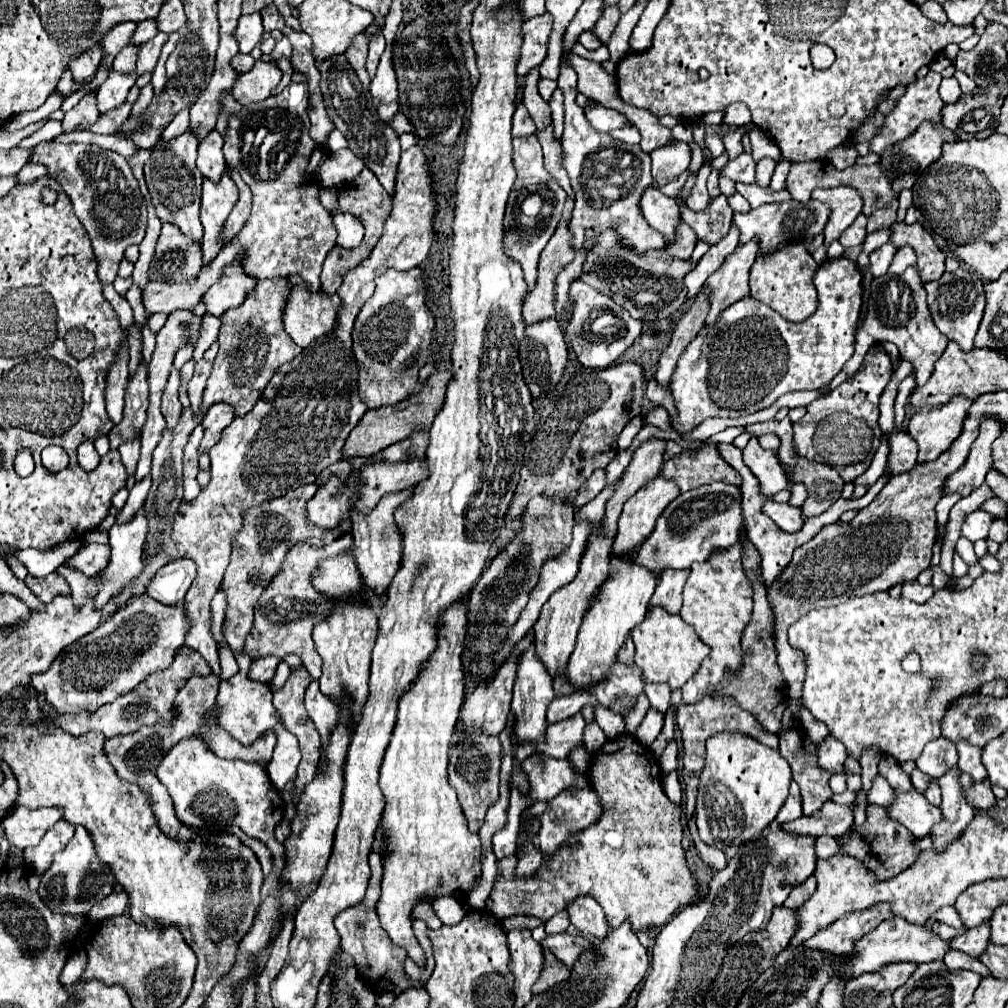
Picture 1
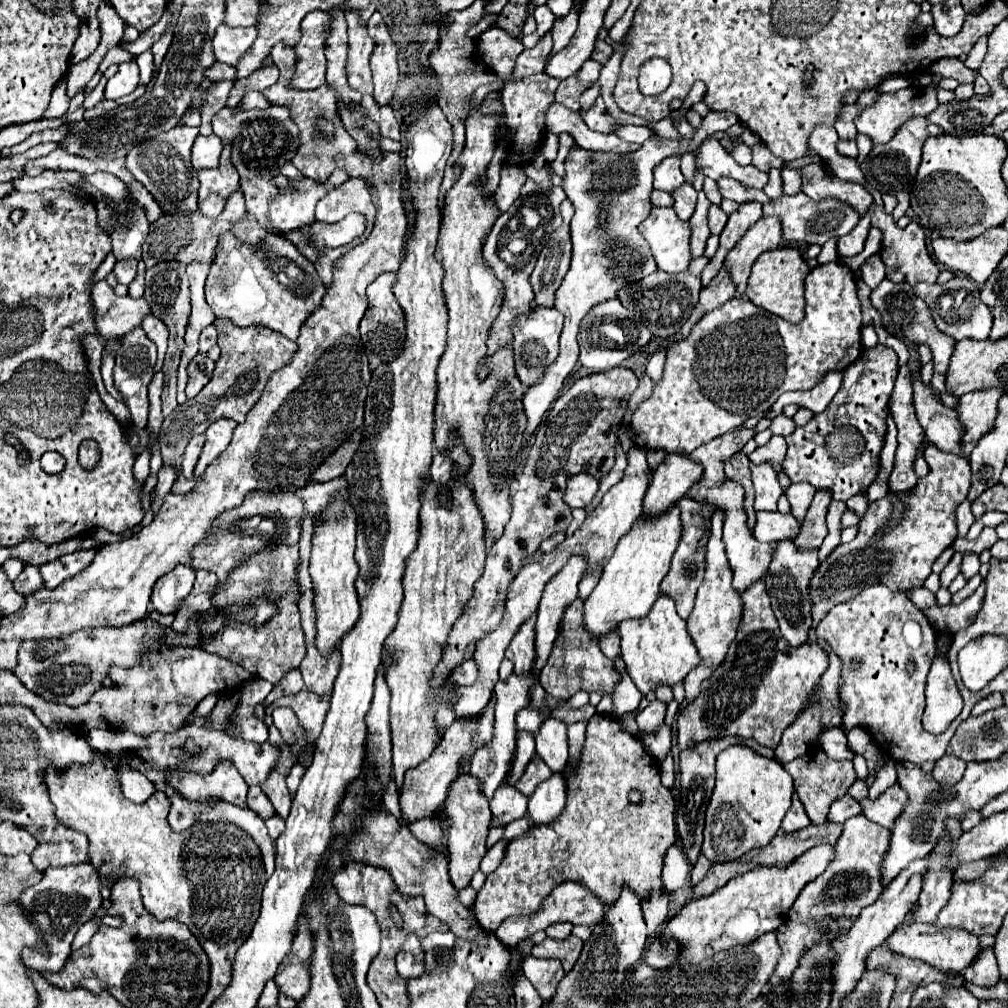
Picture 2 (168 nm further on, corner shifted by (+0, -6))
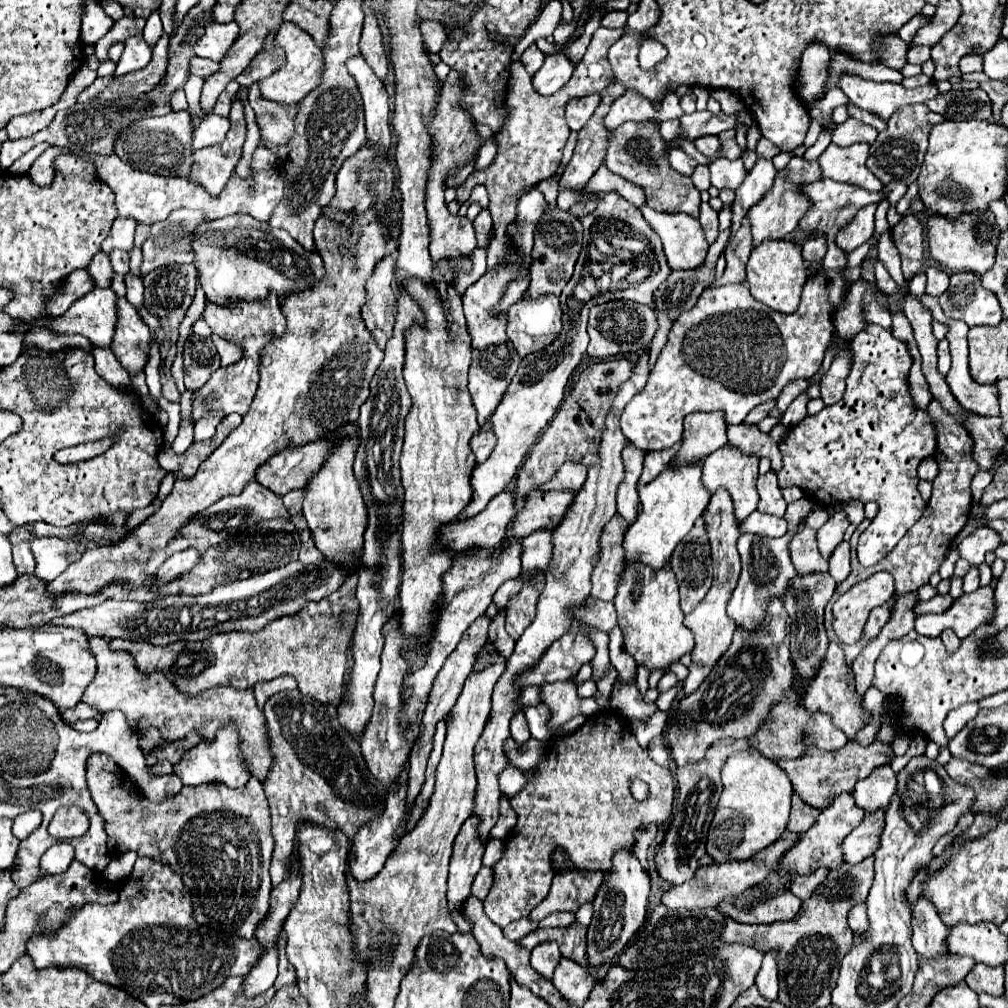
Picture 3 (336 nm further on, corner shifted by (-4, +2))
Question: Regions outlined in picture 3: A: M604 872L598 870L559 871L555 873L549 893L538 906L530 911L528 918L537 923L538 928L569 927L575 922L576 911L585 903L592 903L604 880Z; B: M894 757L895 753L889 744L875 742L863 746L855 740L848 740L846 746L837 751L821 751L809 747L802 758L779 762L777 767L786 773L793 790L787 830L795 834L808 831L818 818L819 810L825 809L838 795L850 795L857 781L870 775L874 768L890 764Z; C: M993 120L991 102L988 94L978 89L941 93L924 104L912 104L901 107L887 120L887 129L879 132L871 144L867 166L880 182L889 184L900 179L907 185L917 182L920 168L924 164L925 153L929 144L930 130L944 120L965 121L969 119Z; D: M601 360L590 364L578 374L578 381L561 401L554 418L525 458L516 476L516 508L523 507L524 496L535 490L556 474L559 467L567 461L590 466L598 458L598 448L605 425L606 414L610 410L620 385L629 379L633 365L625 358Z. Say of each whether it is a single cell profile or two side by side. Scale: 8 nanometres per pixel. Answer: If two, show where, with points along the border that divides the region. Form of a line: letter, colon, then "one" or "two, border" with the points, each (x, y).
A: two, border (574, 914), (570, 910), (555, 911), (547, 914), (537, 923)
B: two, border (793, 794), (796, 794), (803, 802), (814, 806), (818, 810)
C: two, border (925, 104), (930, 111), (939, 113), (945, 119)
D: one

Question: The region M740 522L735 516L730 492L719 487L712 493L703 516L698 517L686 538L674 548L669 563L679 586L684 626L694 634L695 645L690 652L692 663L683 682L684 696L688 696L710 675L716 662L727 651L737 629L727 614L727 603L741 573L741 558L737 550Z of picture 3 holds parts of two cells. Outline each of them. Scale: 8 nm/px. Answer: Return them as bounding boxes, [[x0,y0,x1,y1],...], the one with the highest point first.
[[683,487,741,696],[669,516,713,614]]

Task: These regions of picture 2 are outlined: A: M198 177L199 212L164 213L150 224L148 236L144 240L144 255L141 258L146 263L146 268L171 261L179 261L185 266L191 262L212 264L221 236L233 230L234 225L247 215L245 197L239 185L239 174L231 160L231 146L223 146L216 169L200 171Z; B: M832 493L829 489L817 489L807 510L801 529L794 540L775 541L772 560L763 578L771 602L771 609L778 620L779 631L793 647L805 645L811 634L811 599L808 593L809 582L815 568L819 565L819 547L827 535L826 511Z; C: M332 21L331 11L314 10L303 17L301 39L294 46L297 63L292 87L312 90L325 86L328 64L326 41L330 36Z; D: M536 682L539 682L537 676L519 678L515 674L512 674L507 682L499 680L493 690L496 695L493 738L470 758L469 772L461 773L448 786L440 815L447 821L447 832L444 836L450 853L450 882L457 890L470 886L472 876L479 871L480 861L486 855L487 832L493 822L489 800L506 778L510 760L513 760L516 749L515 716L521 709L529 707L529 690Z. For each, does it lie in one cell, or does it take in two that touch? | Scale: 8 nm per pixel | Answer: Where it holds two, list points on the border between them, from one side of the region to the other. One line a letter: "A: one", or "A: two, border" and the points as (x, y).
A: two, border (239, 190), (236, 190), (226, 200), (223, 209), (216, 217), (203, 216), (199, 211)
B: two, border (793, 540), (800, 549), (813, 547), (818, 550)
C: one
D: two, border (469, 772), (480, 779), (482, 782), (481, 790), (488, 800)

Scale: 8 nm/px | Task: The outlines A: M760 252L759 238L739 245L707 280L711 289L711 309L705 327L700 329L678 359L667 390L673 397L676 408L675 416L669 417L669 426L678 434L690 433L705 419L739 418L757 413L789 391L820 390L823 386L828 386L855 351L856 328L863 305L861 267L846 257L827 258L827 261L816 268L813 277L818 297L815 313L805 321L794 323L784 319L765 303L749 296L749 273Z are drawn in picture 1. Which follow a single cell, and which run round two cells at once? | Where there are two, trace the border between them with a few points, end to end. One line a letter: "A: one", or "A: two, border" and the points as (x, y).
A: two, border (748, 296), (744, 296), (730, 304), (711, 323), (705, 324)

